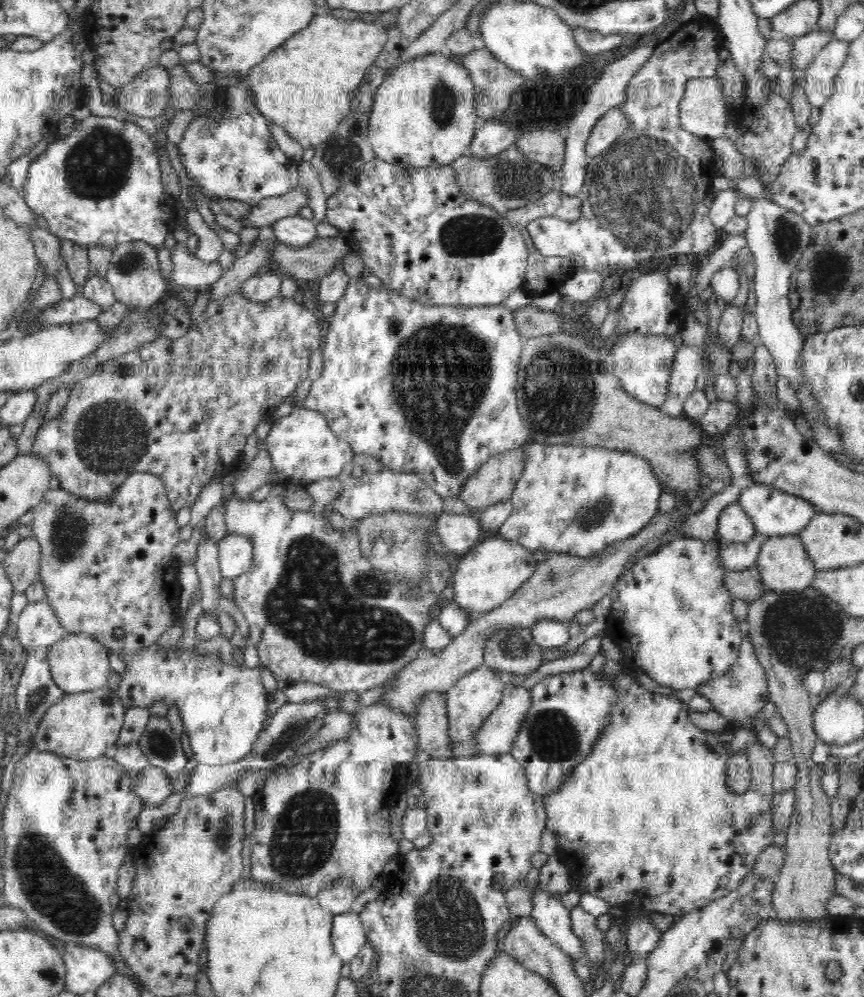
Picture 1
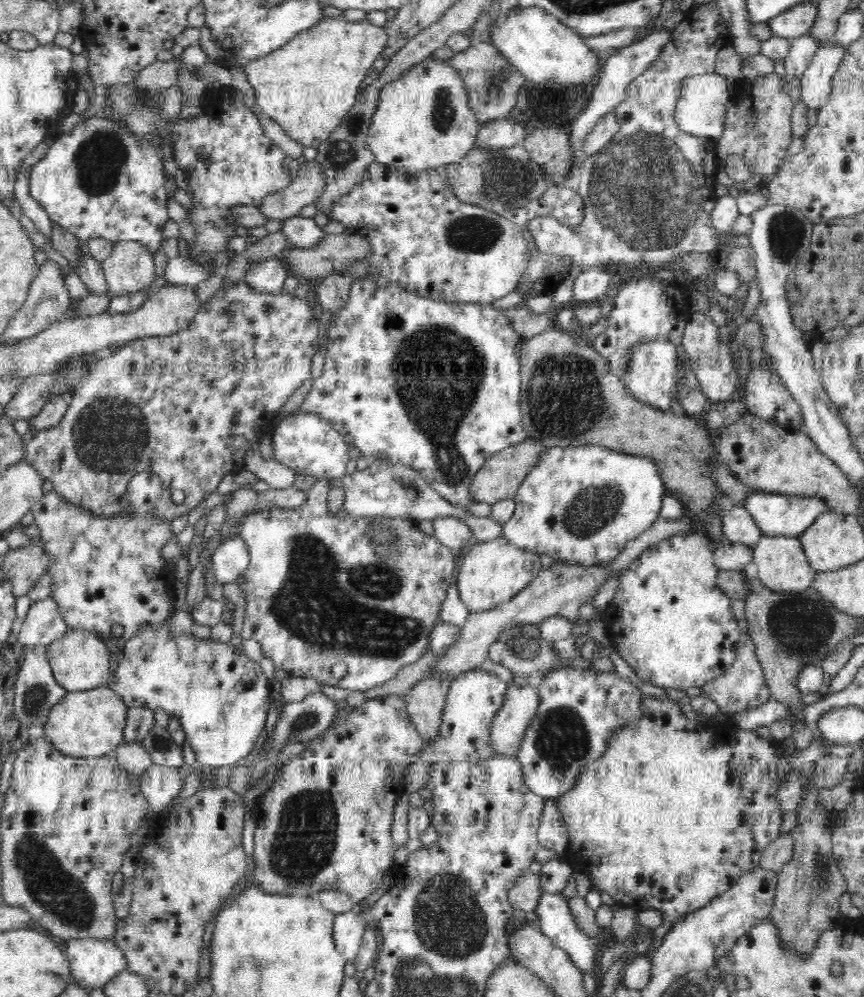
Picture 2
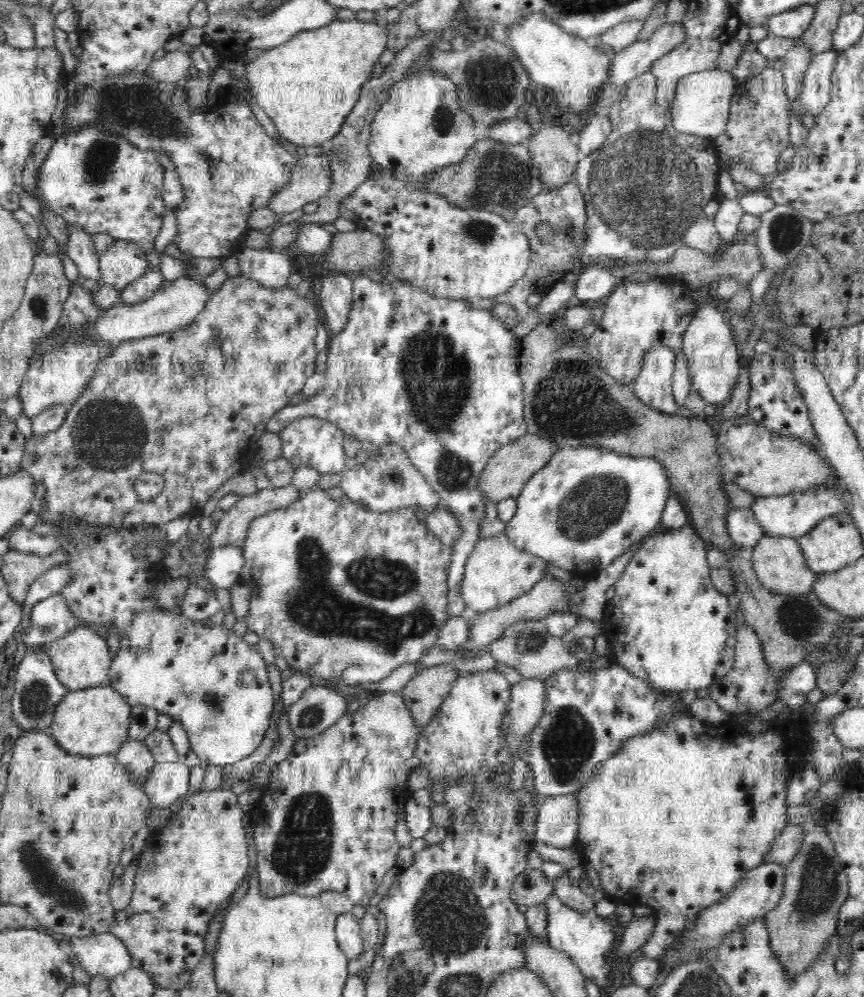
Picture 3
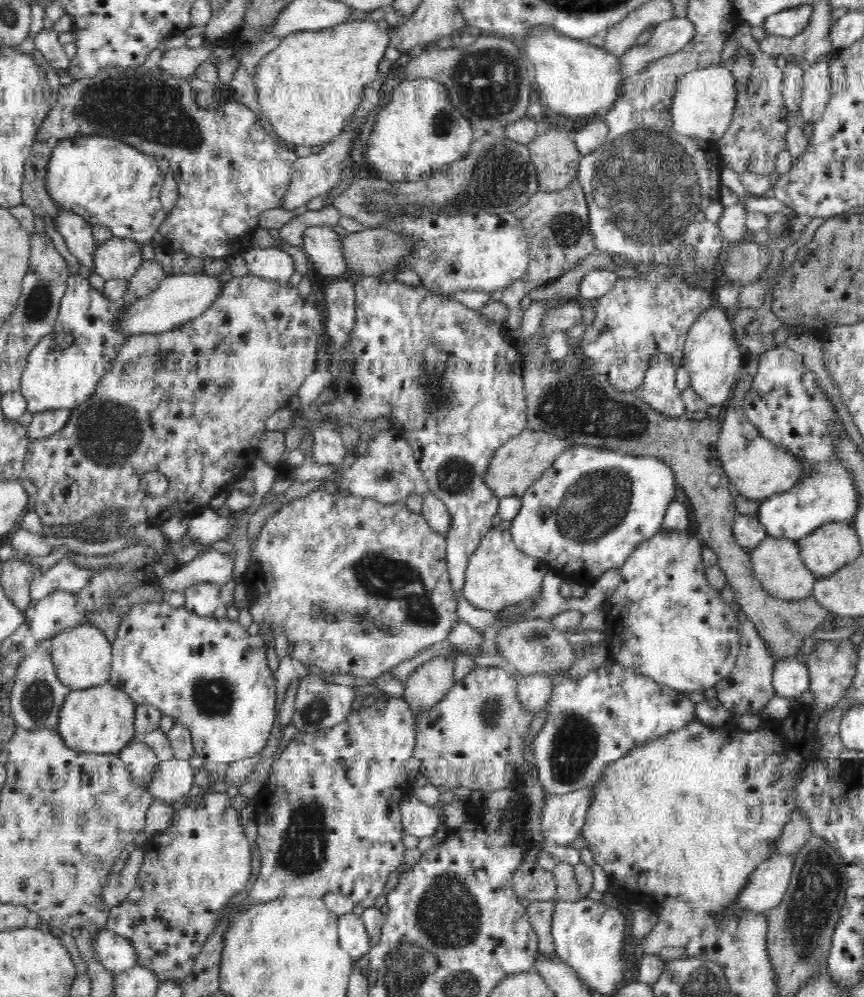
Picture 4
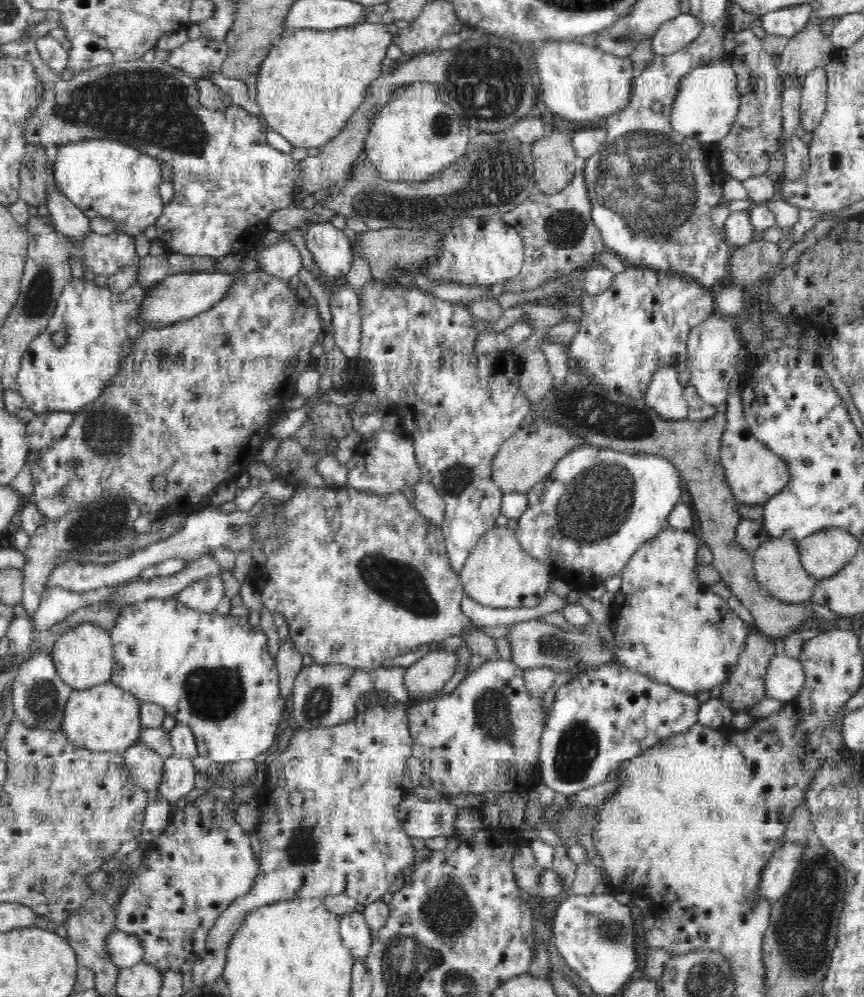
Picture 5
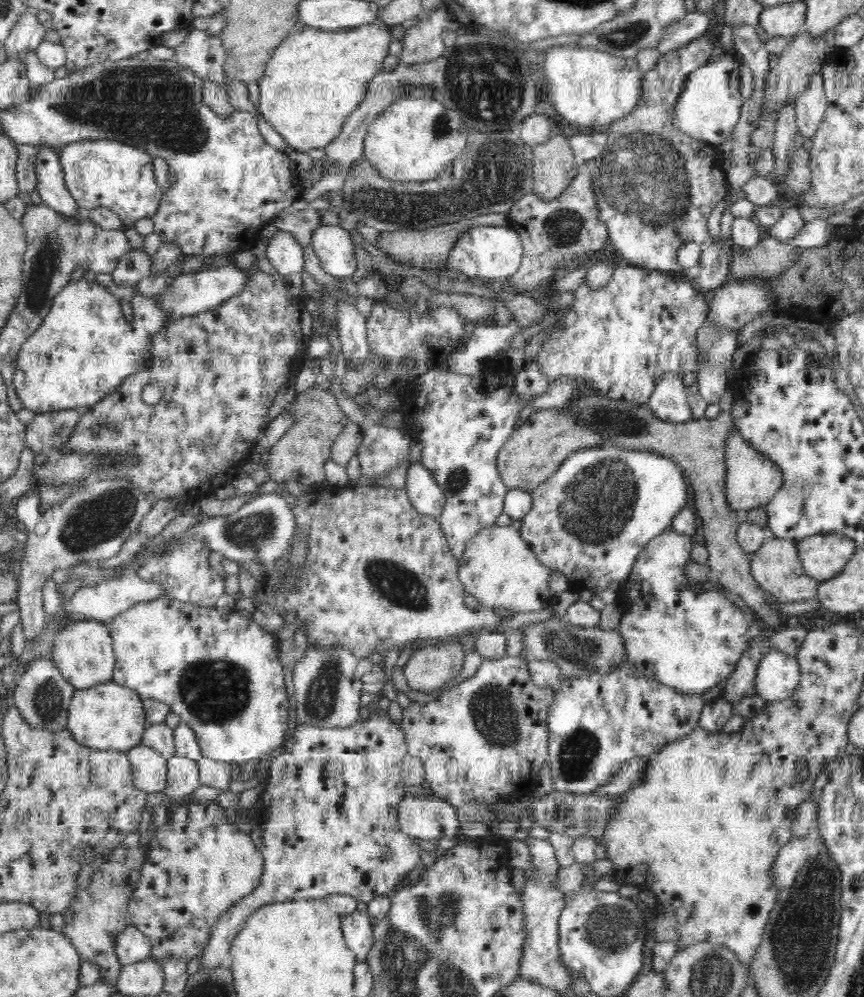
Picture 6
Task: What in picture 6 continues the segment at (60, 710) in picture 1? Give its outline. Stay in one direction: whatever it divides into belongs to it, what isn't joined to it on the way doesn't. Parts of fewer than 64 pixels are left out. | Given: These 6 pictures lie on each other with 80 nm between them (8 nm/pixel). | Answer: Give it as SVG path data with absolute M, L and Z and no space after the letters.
M108 681L87 689L77 689L68 707L66 728L88 748L127 751L141 744L147 725L141 696L131 688Z

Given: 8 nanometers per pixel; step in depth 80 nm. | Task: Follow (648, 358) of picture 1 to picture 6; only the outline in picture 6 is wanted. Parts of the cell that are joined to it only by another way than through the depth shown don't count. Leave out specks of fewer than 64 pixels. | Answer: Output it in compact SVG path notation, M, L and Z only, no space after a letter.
M668 372L659 376L646 403L662 421L684 424L693 420L687 387L682 383L682 376L678 373Z

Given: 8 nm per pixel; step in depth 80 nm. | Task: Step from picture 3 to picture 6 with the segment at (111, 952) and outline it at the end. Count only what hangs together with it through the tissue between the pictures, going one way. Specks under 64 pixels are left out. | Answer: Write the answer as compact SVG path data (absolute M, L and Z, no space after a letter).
M127 926L116 937L115 953L122 966L148 959L151 953L150 941L137 928Z

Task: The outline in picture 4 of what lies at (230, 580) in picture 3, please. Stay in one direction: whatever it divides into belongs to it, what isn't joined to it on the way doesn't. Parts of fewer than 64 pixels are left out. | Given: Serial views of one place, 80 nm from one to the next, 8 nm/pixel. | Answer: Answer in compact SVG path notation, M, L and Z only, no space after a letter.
M218 550L203 551L179 570L160 577L164 594L178 589L188 589L197 582L226 584L234 579L234 554L227 556Z

